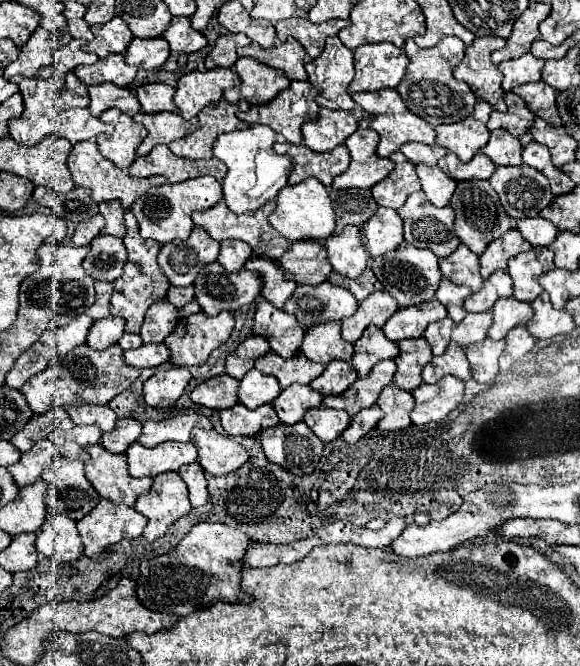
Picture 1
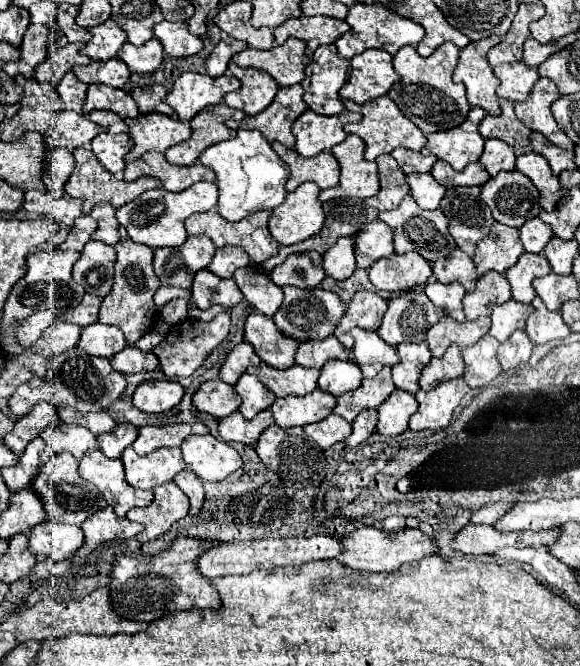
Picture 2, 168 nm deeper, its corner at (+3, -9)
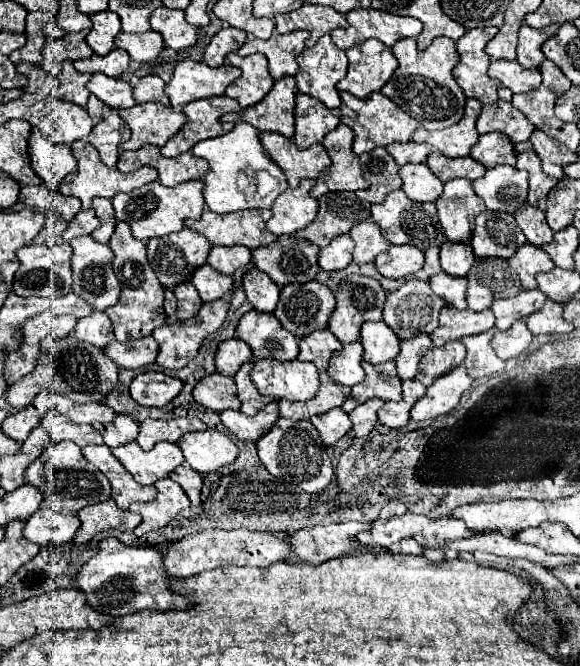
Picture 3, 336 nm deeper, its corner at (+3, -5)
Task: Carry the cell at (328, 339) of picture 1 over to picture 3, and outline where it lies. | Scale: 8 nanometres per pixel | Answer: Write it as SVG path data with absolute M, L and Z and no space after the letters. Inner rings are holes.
M319 330L301 338L297 358L305 362L313 362L319 368L319 372L323 372L333 352L337 352L339 348L341 348L341 342L329 330Z

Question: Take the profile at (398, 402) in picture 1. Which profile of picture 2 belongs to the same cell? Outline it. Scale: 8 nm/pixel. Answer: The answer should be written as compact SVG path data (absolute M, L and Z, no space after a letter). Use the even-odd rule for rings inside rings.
M395 390L387 402L383 402L377 412L379 412L379 422L377 422L377 432L385 436L397 436L403 434L409 426L411 414L417 410L417 400L413 394L405 390Z

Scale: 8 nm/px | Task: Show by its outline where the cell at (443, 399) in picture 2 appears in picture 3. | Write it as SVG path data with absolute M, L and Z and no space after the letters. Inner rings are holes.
M463 366L451 370L427 388L425 396L411 408L411 420L431 420L451 412L459 404L461 394L471 388L471 384L473 380L467 376Z

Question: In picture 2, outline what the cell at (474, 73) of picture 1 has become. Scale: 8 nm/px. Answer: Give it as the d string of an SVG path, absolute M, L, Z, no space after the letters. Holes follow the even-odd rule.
M489 36L489 38L477 40L477 42L469 42L465 48L461 48L459 64L453 74L455 82L465 84L469 104L481 106L487 114L501 112L501 108L497 104L497 94L495 94L499 80L495 78L493 68L487 62L487 52L499 42L501 42L499 36Z

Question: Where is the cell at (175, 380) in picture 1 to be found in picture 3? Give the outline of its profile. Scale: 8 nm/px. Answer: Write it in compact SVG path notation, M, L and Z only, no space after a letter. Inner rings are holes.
M143 372L133 378L131 382L131 398L135 398L137 404L147 408L161 408L169 404L183 388L183 382L179 378L171 378L163 372Z

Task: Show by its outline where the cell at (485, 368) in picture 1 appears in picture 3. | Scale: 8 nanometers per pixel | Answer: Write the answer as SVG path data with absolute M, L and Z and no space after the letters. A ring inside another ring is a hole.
M491 328L483 334L465 336L461 340L467 348L467 358L465 358L463 366L473 380L479 380L483 376L491 376L491 374L497 374L497 372L505 370L505 362L491 348L493 334L495 334L495 330Z

